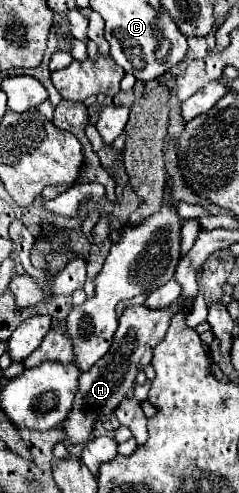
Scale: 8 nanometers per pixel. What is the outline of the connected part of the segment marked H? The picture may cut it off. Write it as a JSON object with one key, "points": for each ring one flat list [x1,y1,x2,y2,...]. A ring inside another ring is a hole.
{"points":[[174,301,168,309,148,309,144,305,136,305,136,307,128,307,122,313,110,353,106,353,106,357,102,357,90,371,80,375,80,389,74,399,74,407,68,415,68,419,64,421,66,437,74,445,86,441,90,431,94,429,96,421,106,417,108,413,112,413,122,403,126,393,134,387,136,373,150,363,154,347,162,341,168,325,170,325,170,317,178,311,178,305,180,305,180,301]]}

